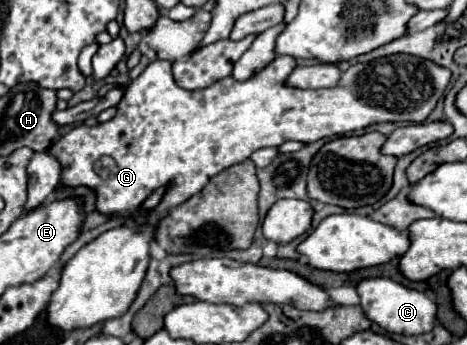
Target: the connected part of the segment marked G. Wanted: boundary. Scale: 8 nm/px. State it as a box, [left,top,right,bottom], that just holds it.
[49,54,451,216]

